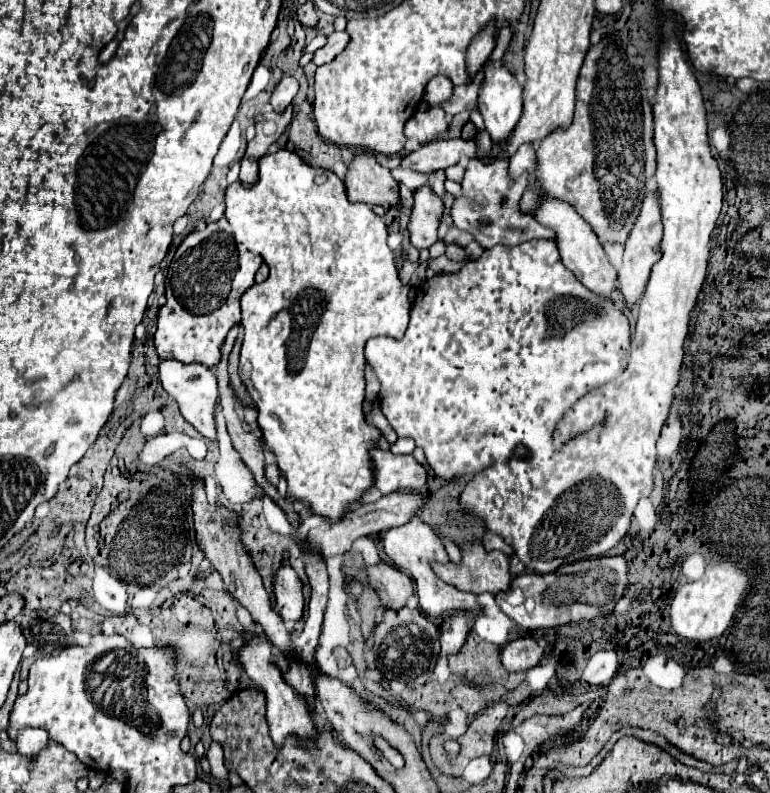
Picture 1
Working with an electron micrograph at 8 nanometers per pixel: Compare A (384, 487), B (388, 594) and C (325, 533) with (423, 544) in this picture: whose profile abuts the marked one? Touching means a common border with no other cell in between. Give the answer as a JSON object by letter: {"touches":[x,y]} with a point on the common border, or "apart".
{"A":"apart","B":{"touches":[403,572]},"C":{"touches":[402,524]}}

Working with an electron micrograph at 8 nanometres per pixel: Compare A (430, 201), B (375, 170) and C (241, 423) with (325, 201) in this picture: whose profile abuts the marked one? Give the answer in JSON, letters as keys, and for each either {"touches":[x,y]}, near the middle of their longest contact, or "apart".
{"A":"apart","B":{"touches":[348,198]},"C":{"touches":[259,426]}}

